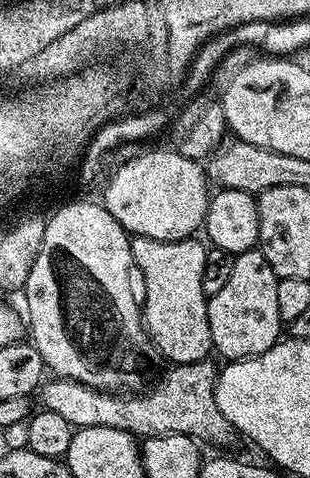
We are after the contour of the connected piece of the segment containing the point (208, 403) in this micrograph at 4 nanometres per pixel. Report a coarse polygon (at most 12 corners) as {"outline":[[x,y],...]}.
{"outline":[[204,358],[171,366],[143,395],[54,377],[41,406],[76,429],[240,436],[216,405]]}

